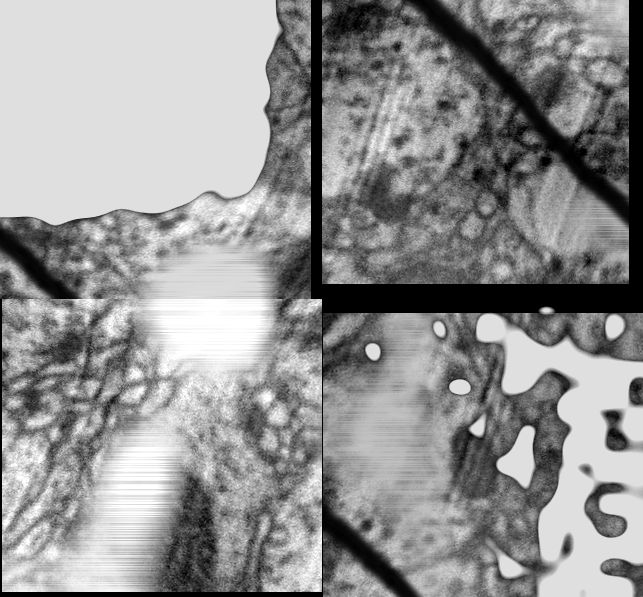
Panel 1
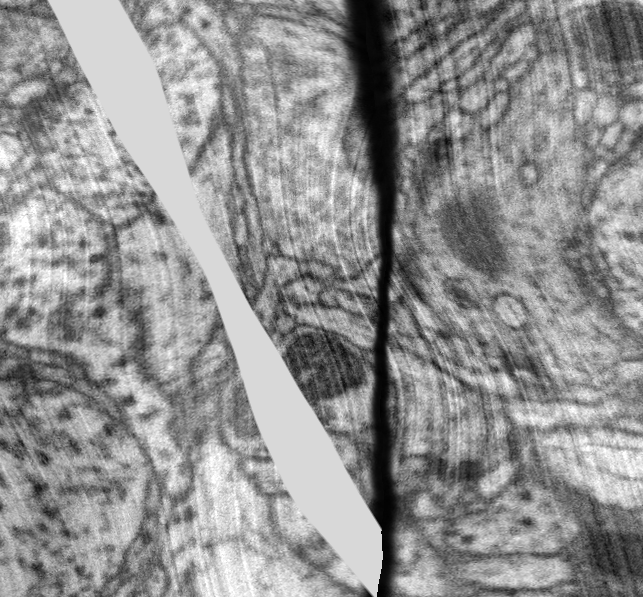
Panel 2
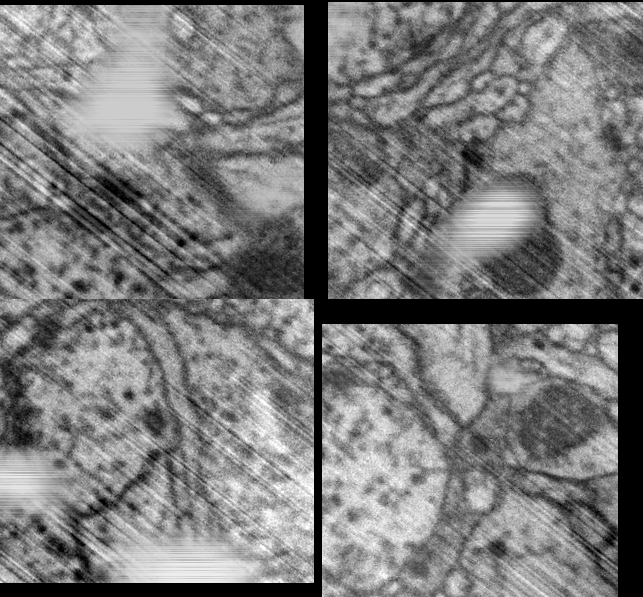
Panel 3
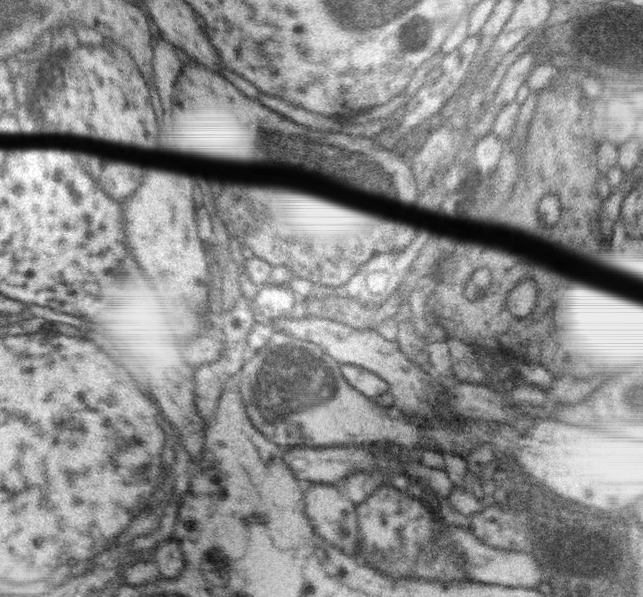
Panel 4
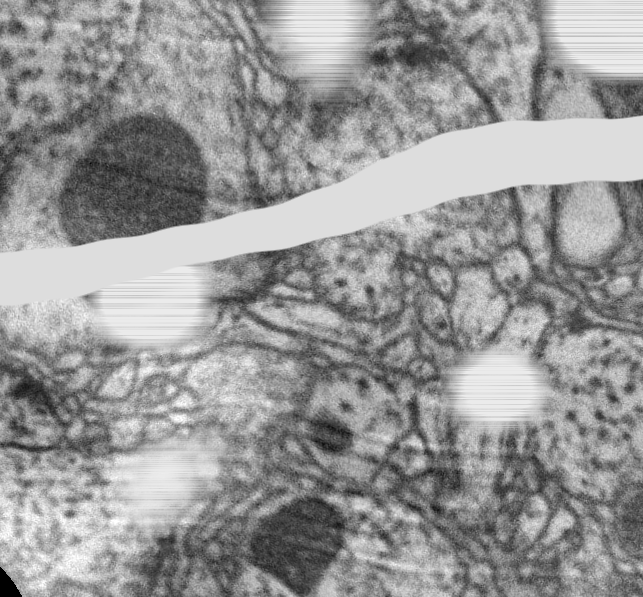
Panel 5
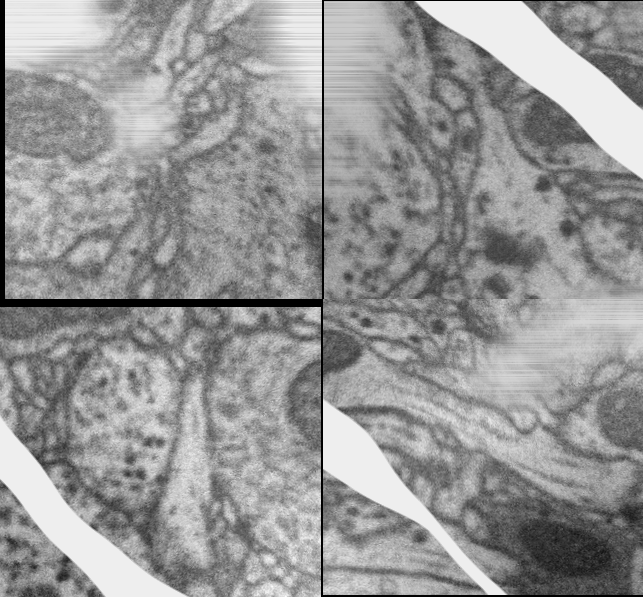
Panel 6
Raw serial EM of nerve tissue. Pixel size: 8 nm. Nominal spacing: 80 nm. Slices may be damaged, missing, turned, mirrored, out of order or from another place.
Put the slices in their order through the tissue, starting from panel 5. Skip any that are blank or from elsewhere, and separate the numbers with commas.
5, 1, 3, 2, 4, 6

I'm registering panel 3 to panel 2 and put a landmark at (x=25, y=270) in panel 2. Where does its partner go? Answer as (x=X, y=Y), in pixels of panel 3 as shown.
(x=17, y=552)

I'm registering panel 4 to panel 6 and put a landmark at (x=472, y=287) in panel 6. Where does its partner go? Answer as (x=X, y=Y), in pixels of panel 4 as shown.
(x=190, y=560)

